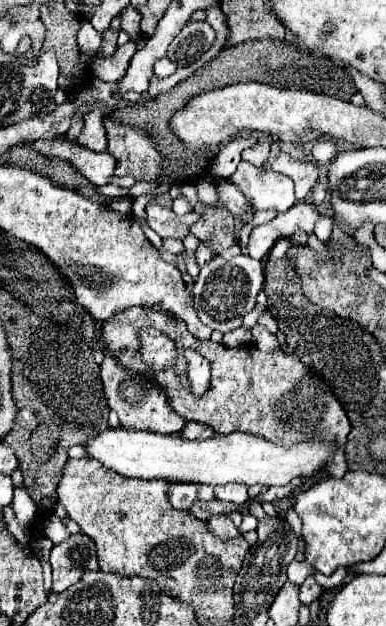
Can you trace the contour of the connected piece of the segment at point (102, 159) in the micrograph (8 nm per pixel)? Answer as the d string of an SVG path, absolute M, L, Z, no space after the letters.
M69 138L37 140L31 144L31 148L39 150L45 156L55 156L71 162L87 180L91 180L97 186L107 184L109 178L115 174L117 160L109 152L91 152L77 142L71 142Z

